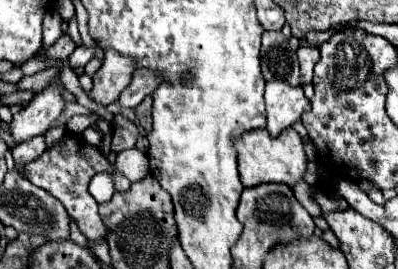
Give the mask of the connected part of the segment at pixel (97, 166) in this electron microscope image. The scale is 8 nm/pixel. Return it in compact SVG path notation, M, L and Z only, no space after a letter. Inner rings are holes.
M66 135L58 145L50 147L39 158L26 165L26 172L27 170L31 183L48 193L52 193L66 207L66 211L76 221L78 229L82 231L82 235L86 239L90 239L90 241L106 239L106 225L100 221L98 203L88 193L88 183L96 173L110 173L114 177L114 187L130 187L130 181L112 167L112 163L102 155L102 151L98 147L86 145L82 137L78 139L76 135ZM45 171L48 171L47 182L45 180Z

